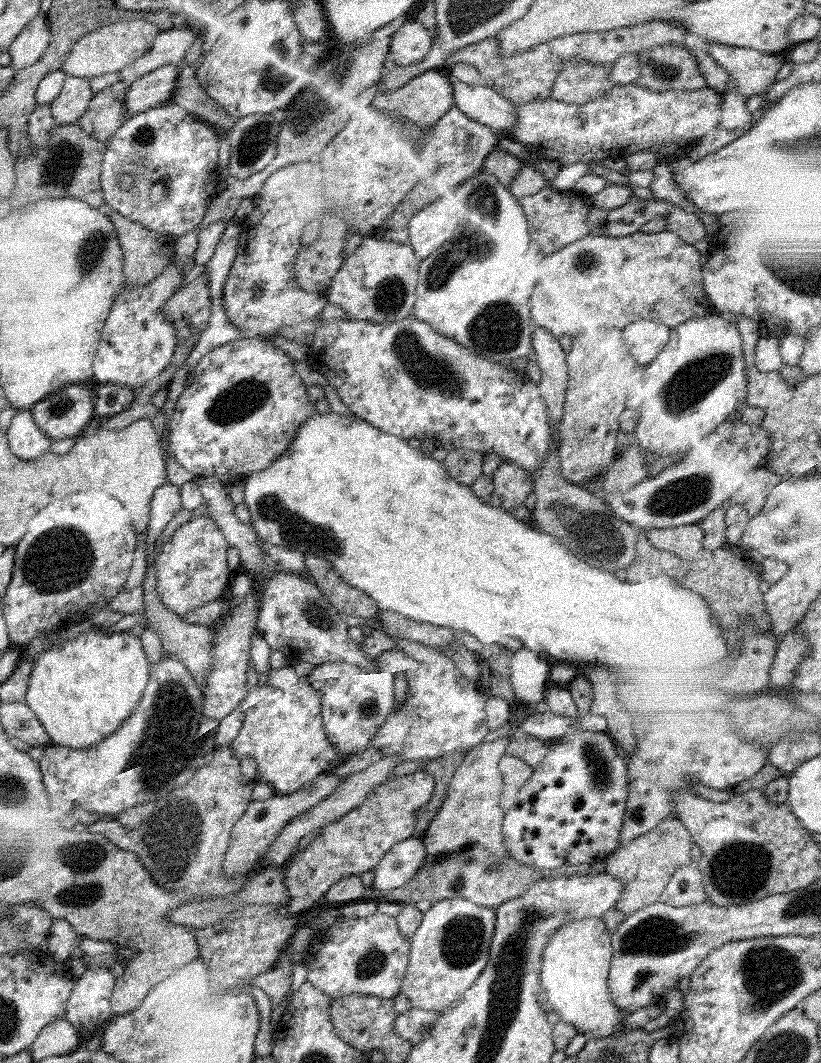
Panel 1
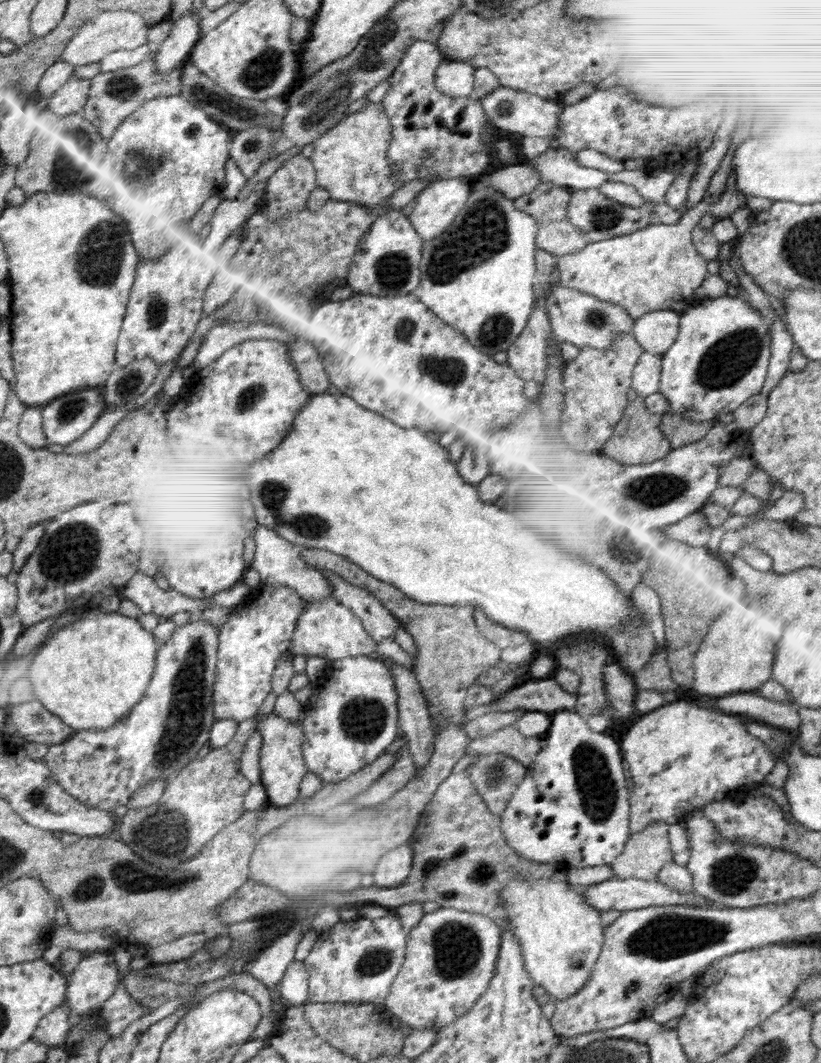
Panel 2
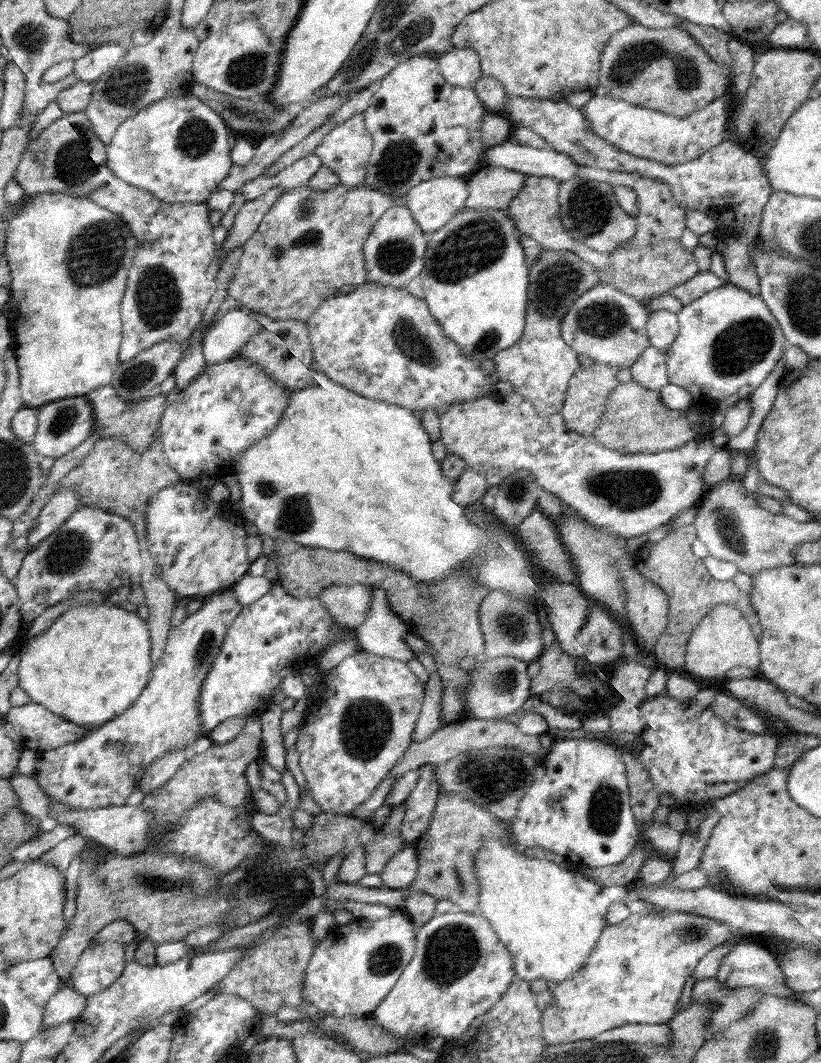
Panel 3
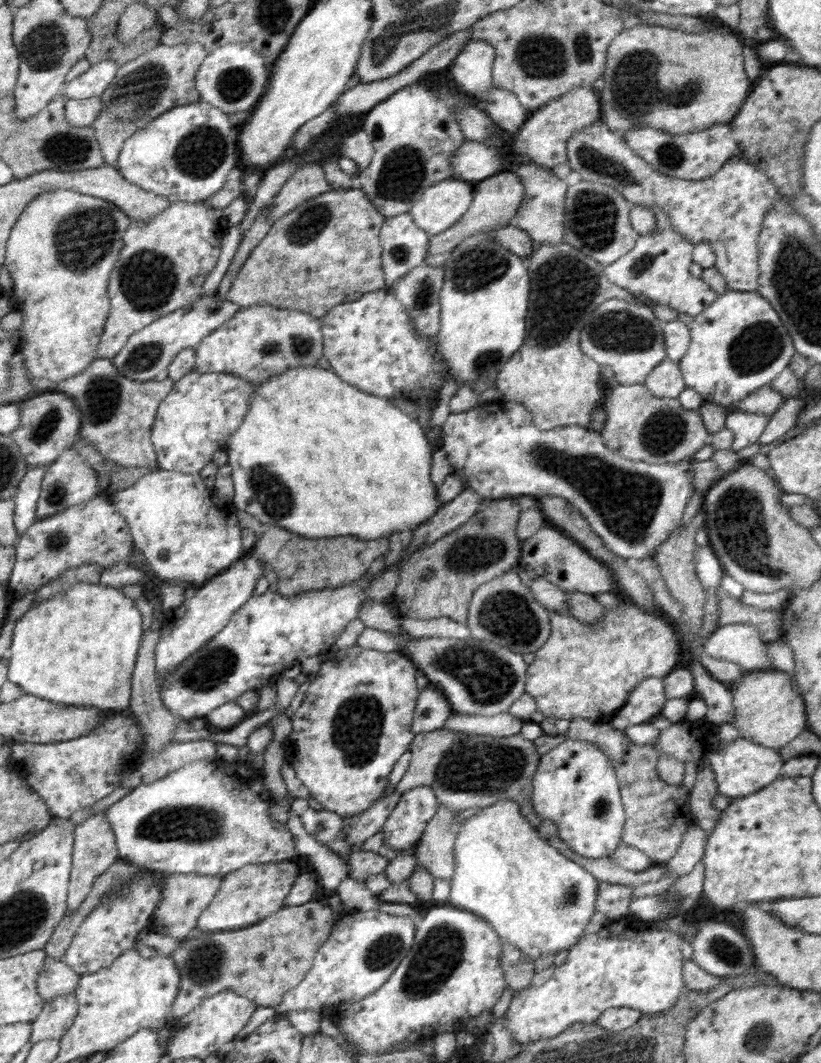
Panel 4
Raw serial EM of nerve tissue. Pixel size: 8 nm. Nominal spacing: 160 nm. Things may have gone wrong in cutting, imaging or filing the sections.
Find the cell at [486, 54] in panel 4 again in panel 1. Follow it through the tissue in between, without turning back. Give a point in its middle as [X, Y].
[425, 100]

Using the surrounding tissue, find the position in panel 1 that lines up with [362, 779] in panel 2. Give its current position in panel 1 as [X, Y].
[371, 773]

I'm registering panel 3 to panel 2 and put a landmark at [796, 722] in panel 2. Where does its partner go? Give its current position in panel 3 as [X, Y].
[783, 711]

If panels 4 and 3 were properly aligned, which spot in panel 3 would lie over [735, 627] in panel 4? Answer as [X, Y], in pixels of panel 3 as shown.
[728, 620]

